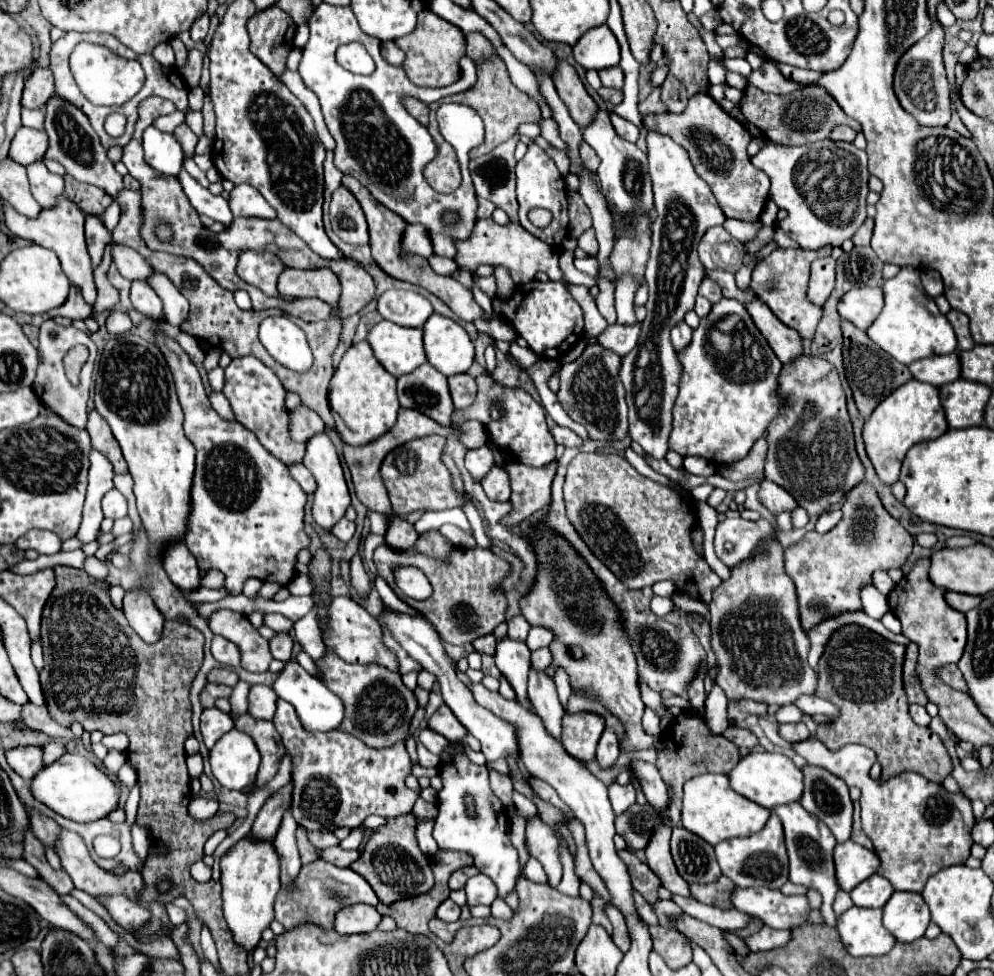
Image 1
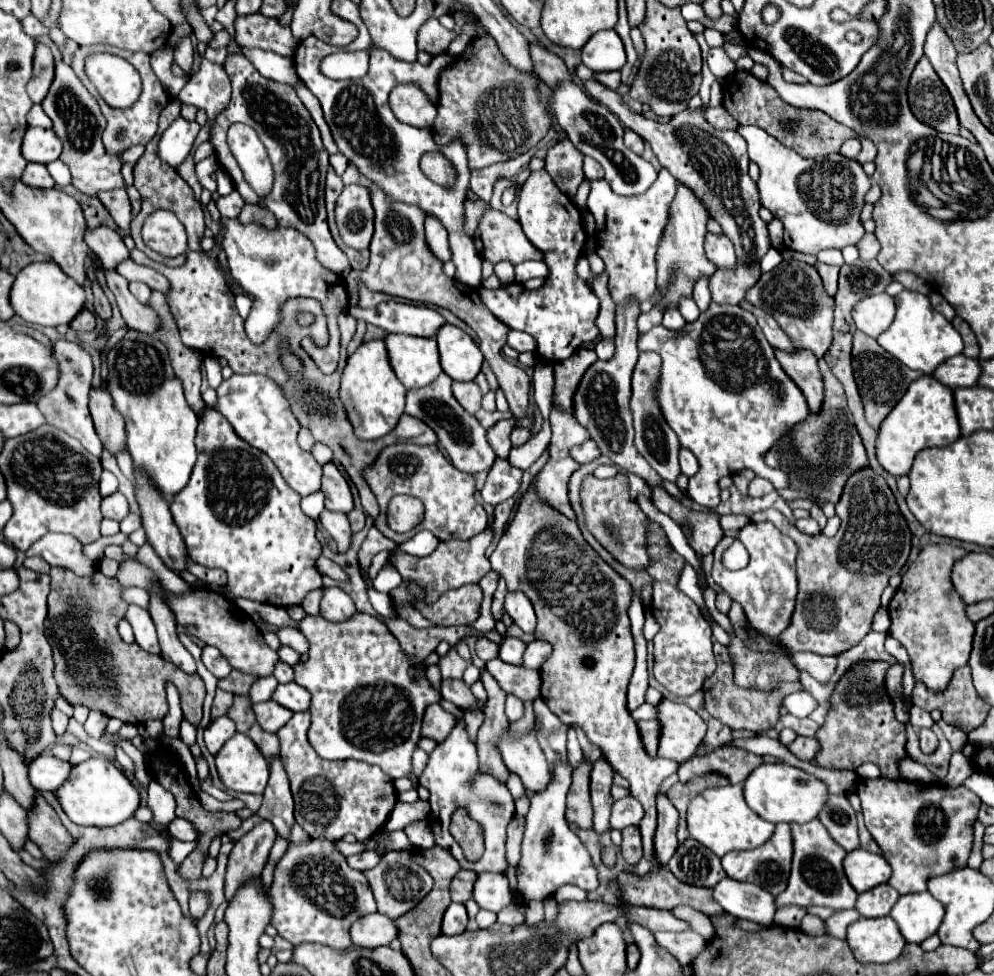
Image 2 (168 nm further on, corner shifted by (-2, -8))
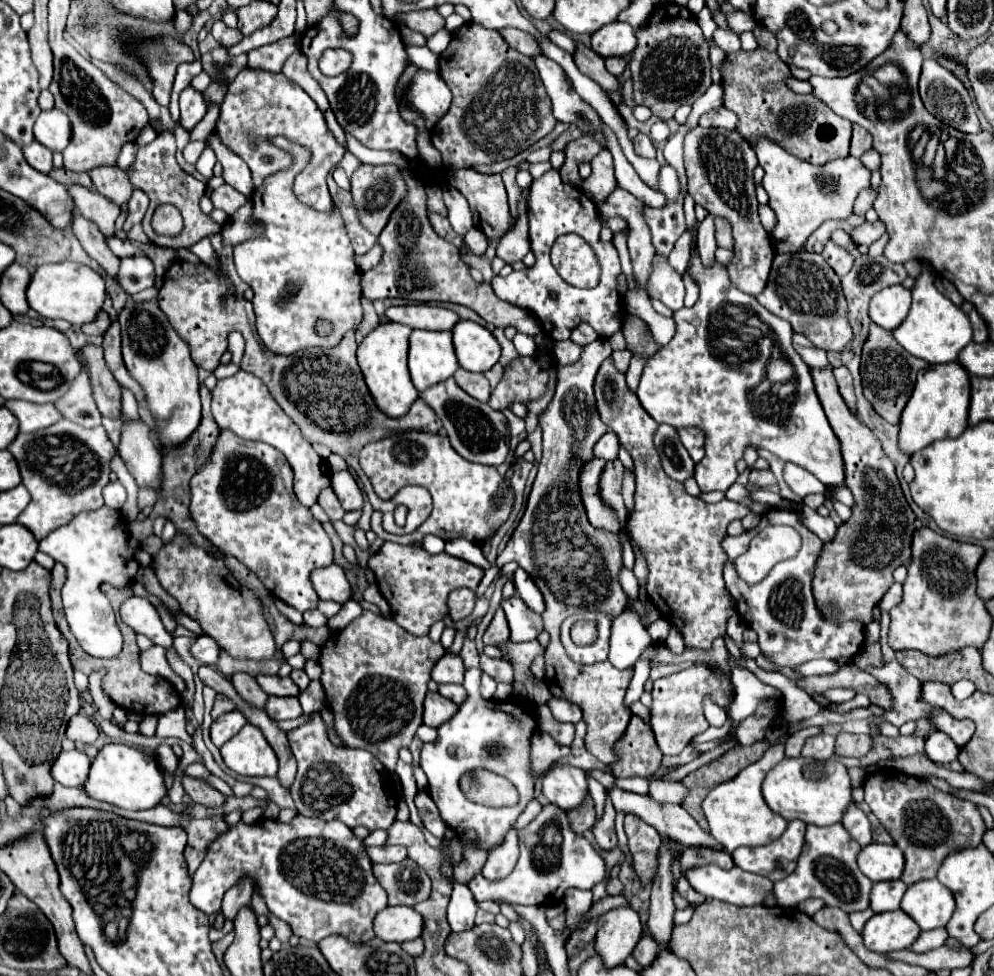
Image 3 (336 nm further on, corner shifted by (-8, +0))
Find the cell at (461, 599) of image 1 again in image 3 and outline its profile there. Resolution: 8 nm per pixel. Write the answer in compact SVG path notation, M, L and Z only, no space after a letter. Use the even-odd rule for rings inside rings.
M456 589L448 597L448 607L450 607L450 617L452 621L460 621L468 617L474 609L474 591L470 589Z

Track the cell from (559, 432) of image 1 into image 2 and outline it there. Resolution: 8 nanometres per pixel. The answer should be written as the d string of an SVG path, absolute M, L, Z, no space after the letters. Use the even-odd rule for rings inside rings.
M588 439L588 441L584 441L582 445L572 447L572 449L570 449L570 457L572 457L574 461L578 461L578 463L590 463L590 461L594 461L594 459L600 457L600 451L598 451L596 443L594 443L592 439Z

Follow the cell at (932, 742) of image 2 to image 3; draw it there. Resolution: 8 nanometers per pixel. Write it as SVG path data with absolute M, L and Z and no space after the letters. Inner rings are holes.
M932 731L926 739L926 753L934 763L948 765L948 763L958 759L960 747L950 737L946 737L946 733L934 733Z

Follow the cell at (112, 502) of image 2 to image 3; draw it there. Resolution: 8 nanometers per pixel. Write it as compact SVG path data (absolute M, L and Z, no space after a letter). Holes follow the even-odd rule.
M118 481L108 483L102 489L102 495L104 495L104 503L108 507L112 507L112 509L122 509L122 505L126 503L126 491L124 491L124 487Z

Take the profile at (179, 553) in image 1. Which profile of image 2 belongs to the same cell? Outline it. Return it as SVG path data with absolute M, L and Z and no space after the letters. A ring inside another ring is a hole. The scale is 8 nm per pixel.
M136 469L136 497L142 509L142 525L146 529L148 543L154 547L154 551L170 571L174 571L176 575L184 573L188 565L186 543L180 531L176 529L176 523L172 521L168 503L164 501L164 497L148 489L148 481L140 477L138 469Z

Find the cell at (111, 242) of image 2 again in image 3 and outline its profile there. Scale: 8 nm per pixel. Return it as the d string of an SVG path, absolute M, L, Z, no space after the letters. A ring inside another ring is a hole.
M70 185L68 187L70 197L76 203L76 209L90 221L94 221L104 235L114 235L114 225L118 215L122 213L120 205L114 201L102 197L98 191L82 187L82 185Z

